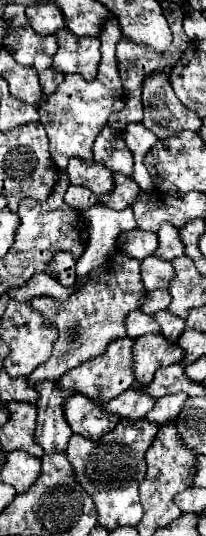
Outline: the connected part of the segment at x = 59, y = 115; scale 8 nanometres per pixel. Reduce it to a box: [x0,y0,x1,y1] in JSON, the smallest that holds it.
[38,20,124,168]

